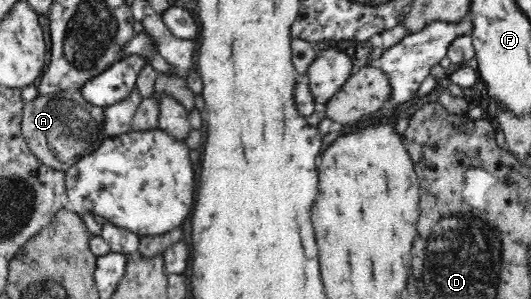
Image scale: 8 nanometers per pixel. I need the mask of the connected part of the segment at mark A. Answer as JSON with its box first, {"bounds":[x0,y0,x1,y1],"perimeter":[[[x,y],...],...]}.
{"bounds":[21,90,106,172],"perimeter":[[[60,90],[48,95],[39,93],[32,100],[23,100],[21,132],[39,160],[63,172],[79,155],[94,151],[106,137],[103,131],[102,108],[88,102],[80,90]]]}

